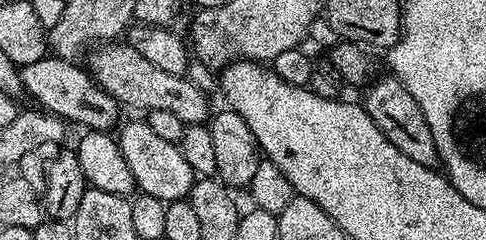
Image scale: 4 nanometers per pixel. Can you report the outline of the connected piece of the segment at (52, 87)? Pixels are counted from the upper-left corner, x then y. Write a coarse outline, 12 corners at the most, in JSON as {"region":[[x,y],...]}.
{"region":[[45,54],[19,69],[43,111],[108,132],[121,105],[79,63]]}

